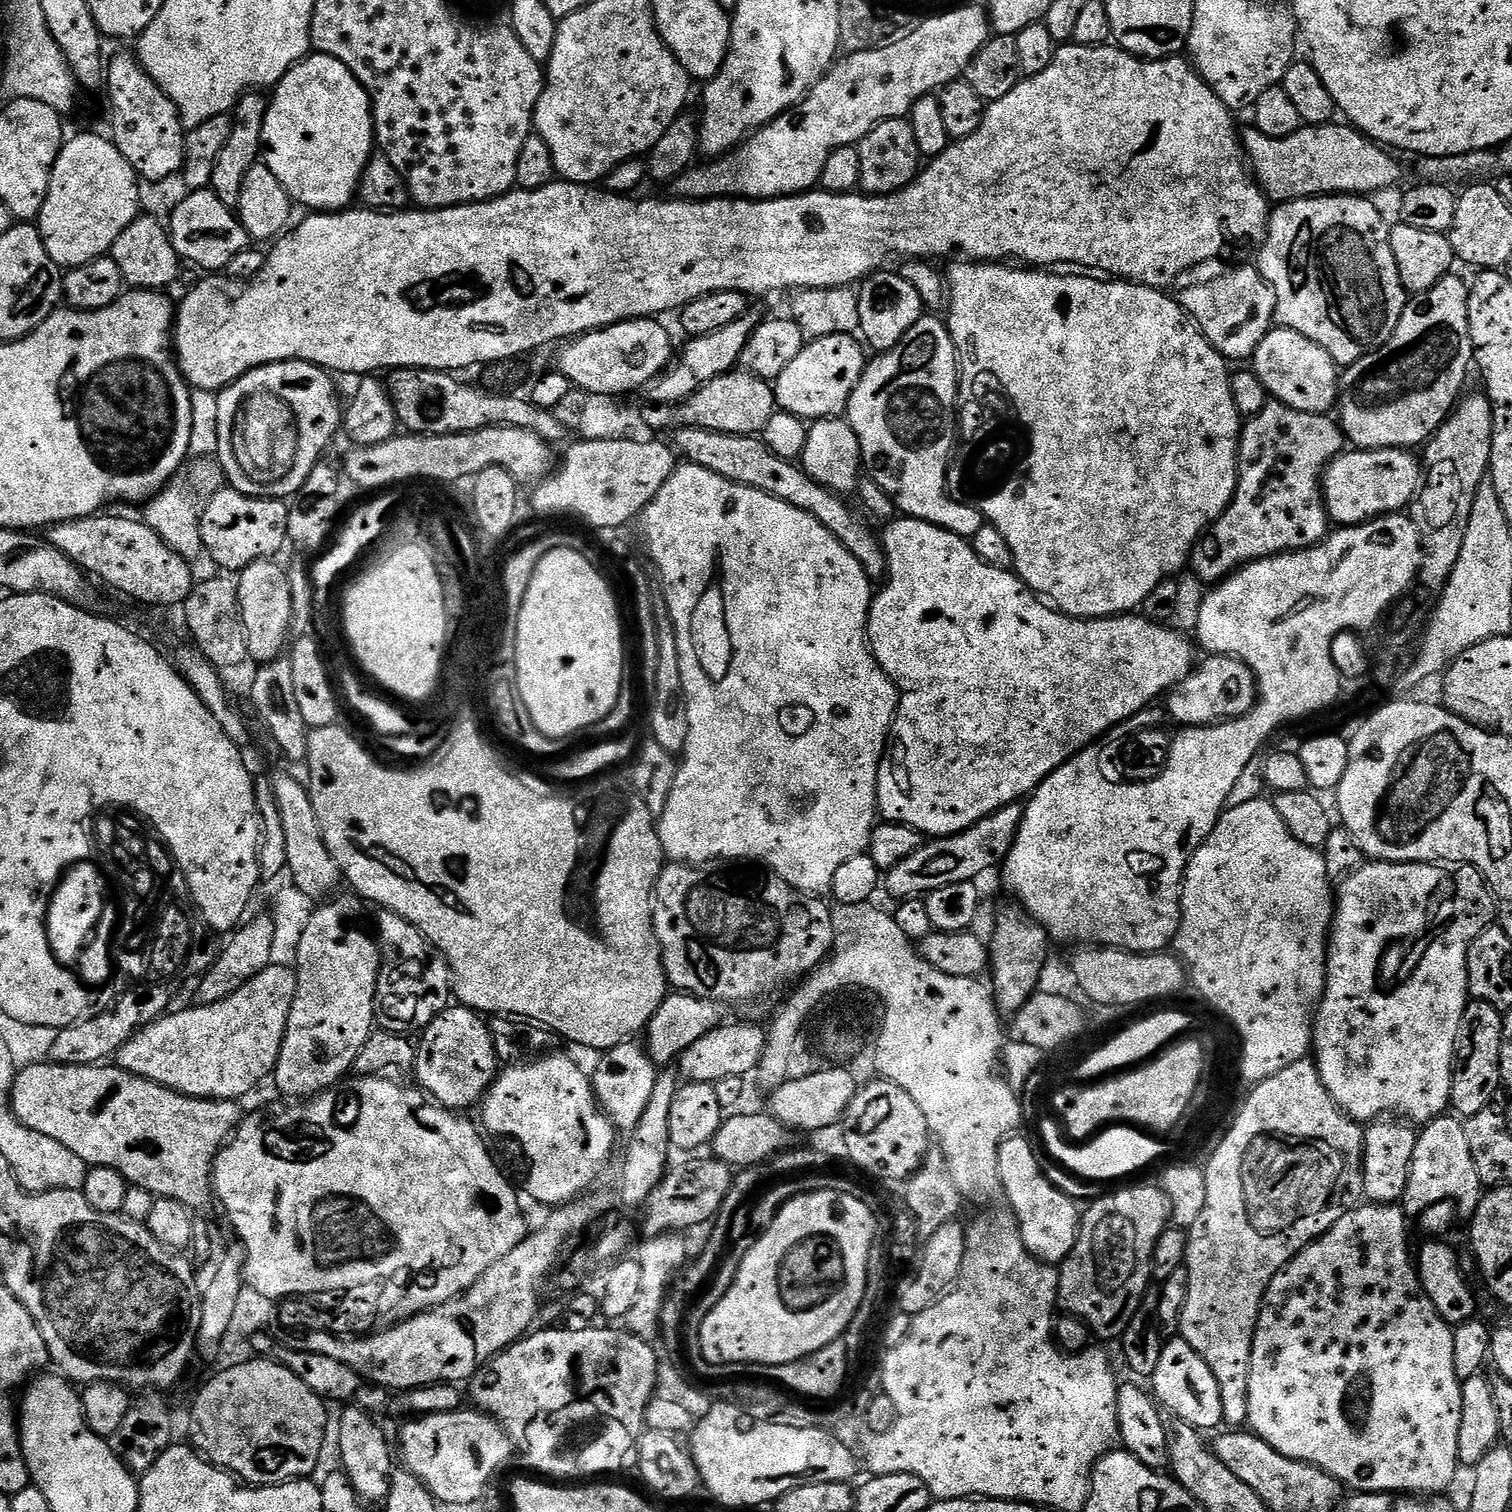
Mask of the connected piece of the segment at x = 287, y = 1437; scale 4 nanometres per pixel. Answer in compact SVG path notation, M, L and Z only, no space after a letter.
M255 1358L216 1374L192 1404L191 1447L216 1467L252 1486L286 1484L290 1480L311 1477L311 1472L320 1464L320 1455L324 1452L324 1431L328 1428L328 1412L321 1396L286 1365L275 1360Z

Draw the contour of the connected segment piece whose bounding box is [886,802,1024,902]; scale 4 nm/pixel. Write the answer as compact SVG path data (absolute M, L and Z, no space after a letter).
M1017 802L1000 808L994 814L982 818L965 832L953 836L941 836L921 843L910 858L902 858L898 866L887 869L886 888L893 896L893 901L910 900L923 897L929 892L938 890L938 886L950 886L950 882L966 882L980 878L983 872L992 867L1003 865L1018 834L1018 826L1024 817L1024 804Z

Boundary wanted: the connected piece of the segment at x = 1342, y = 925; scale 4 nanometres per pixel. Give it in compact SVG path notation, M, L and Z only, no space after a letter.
M1377 860L1365 862L1361 868L1349 872L1339 881L1338 891L1334 896L1332 930L1328 937L1328 977L1312 1026L1312 1048L1314 1063L1326 1090L1350 1119L1357 1122L1375 1122L1389 1114L1395 1114L1413 1125L1423 1126L1449 1111L1452 1102L1452 1066L1456 1063L1456 1039L1470 999L1468 951L1472 943L1484 933L1484 929L1493 923L1497 912L1492 889L1488 887L1484 875L1472 864L1391 864L1388 860Z

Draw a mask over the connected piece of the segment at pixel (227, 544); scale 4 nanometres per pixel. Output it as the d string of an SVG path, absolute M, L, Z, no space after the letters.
M225 486L207 497L200 514L200 543L205 553L212 555L217 569L236 574L259 560L275 557L288 540L288 504L284 500L271 500L247 496L231 486Z

